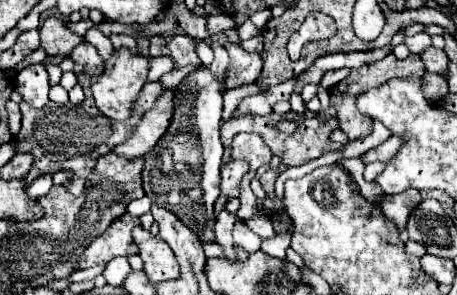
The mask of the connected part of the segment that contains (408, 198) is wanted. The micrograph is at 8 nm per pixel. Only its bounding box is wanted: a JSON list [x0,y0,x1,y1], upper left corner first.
[380,189,420,229]

